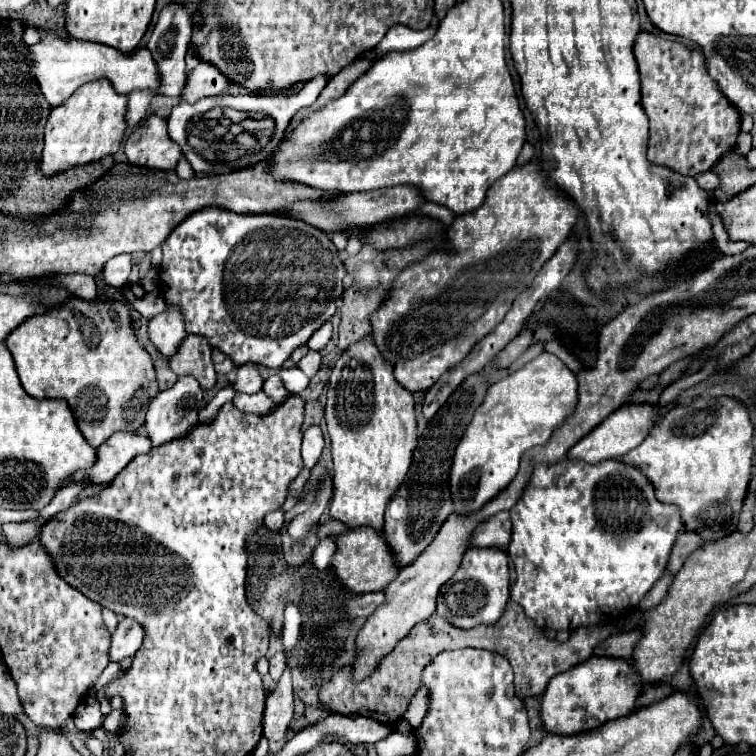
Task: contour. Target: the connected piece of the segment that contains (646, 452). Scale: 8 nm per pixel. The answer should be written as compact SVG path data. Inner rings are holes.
M697 397L685 405L677 405L669 409L663 417L655 421L647 437L637 449L631 449L629 455L617 457L617 461L625 465L637 467L653 485L655 497L661 503L671 503L679 507L683 529L699 533L701 541L723 539L729 533L737 531L741 505L745 499L745 491L751 479L753 467L753 425L749 421L747 409L729 397Z

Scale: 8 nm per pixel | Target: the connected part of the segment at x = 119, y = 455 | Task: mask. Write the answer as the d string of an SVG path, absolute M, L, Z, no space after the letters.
M115 433L115 437L111 437L111 441L105 441L101 447L97 447L97 459L93 463L93 467L89 467L87 471L77 471L71 477L67 477L61 487L67 487L71 483L85 483L89 481L91 485L107 485L121 469L127 467L127 463L139 455L139 453L147 453L151 449L151 441L147 441L147 437L137 435L137 433Z

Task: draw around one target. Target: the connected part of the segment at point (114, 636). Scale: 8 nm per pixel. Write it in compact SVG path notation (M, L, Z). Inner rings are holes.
M121 619L117 629L111 633L111 647L109 647L109 661L121 663L137 653L143 643L143 627L137 621Z

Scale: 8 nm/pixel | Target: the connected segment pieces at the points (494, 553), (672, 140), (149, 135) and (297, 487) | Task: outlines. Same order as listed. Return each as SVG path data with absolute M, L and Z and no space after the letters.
M467 549L455 575L441 587L437 615L461 629L475 625L493 625L503 615L509 601L509 563L503 549Z
M645 31L639 33L633 51L641 73L641 105L651 125L649 161L685 177L709 171L735 147L741 115L707 73L703 53Z
M151 115L125 141L125 155L131 165L173 171L181 159L179 147L167 137L167 121Z
M301 469L299 471L299 475L295 477L295 481L291 481L291 485L289 485L289 495L287 495L287 499L285 499L285 503L283 503L283 511L289 511L297 501L299 501L299 497L301 497L301 491L303 491L303 487L305 487L305 481L309 479L309 469Z

